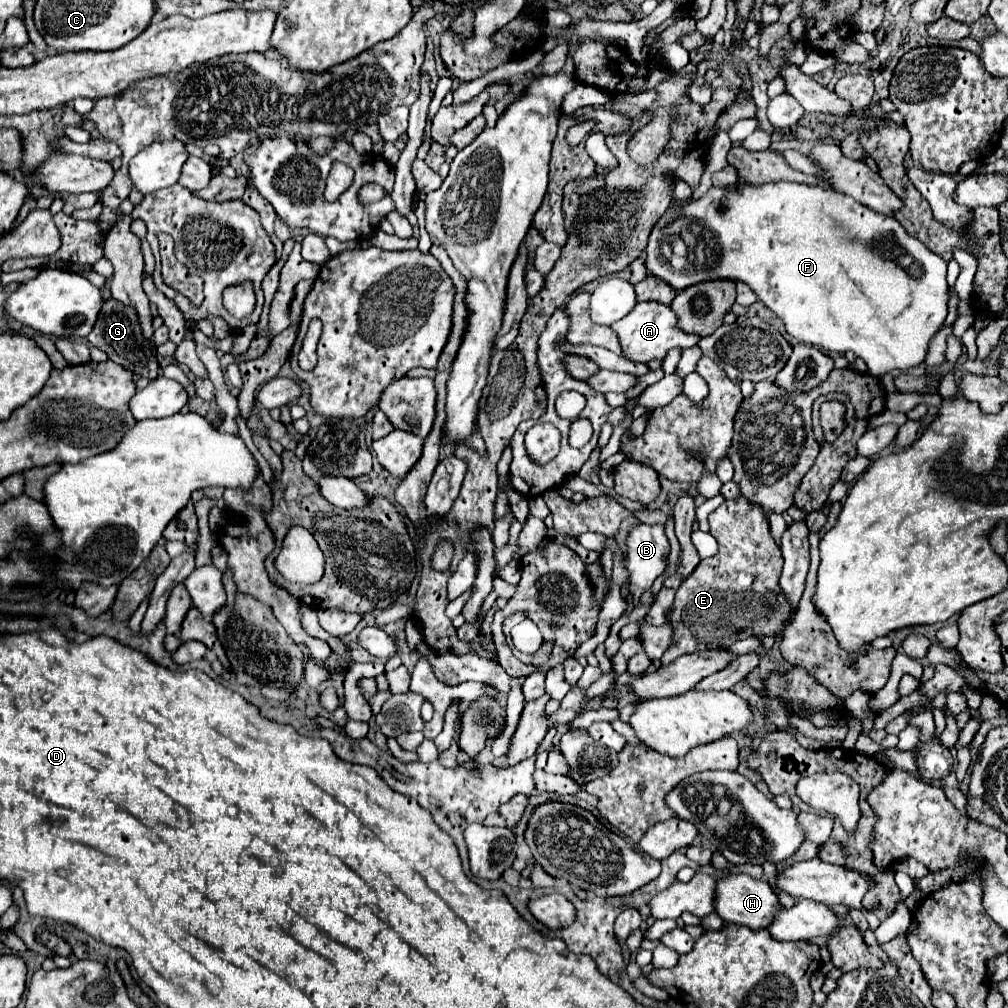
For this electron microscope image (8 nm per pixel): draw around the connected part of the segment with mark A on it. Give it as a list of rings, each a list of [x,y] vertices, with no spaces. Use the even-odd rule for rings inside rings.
[[[640,301],[624,319],[612,323],[612,329],[620,335],[620,343],[624,349],[624,357],[640,363],[648,363],[650,359],[662,359],[672,347],[694,347],[700,341],[700,335],[688,335],[678,327],[678,315],[670,305],[658,301]]]

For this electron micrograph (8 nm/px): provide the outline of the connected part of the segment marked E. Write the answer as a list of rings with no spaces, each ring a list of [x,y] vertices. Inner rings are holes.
[[[746,497],[726,499],[718,509],[714,509],[708,515],[708,523],[710,523],[712,537],[718,541],[718,553],[712,559],[700,561],[676,591],[676,599],[674,599],[676,611],[670,619],[676,637],[676,647],[670,647],[664,653],[664,657],[660,659],[662,666],[670,665],[682,653],[686,655],[686,653],[712,649],[712,647],[730,647],[754,635],[776,637],[786,629],[786,625],[796,615],[796,607],[792,607],[786,593],[780,589],[780,573],[782,573],[784,557],[778,543],[772,537],[770,523],[764,509],[748,501]]]

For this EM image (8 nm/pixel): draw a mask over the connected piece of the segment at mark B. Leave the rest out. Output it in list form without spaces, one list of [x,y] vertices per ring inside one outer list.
[[[632,525],[624,543],[622,565],[628,571],[628,585],[648,591],[656,577],[666,569],[670,541],[662,525]]]

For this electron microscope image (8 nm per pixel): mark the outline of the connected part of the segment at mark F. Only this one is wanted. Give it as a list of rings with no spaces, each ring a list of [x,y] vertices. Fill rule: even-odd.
[[[790,181],[764,183],[764,185],[736,185],[734,189],[728,189],[728,191],[718,189],[718,187],[712,187],[708,191],[708,195],[692,201],[680,213],[686,215],[686,217],[694,217],[694,219],[702,221],[708,227],[708,231],[712,231],[712,235],[716,237],[716,243],[720,245],[720,255],[718,255],[716,263],[710,265],[710,267],[706,265],[706,267],[692,271],[692,273],[686,273],[685,270],[674,271],[672,263],[666,261],[662,257],[662,253],[660,253],[660,245],[662,243],[648,243],[648,249],[646,249],[646,253],[648,253],[648,257],[646,257],[646,269],[648,269],[648,273],[658,275],[660,279],[664,279],[672,287],[676,287],[676,291],[682,291],[684,287],[690,287],[692,283],[698,283],[702,279],[718,279],[720,277],[720,279],[744,281],[744,283],[748,283],[752,287],[752,291],[756,293],[758,301],[762,301],[776,317],[780,317],[784,321],[784,325],[786,325],[786,331],[792,337],[796,337],[800,343],[822,347],[822,349],[832,351],[832,353],[852,351],[852,353],[856,353],[856,357],[864,359],[864,363],[868,365],[868,371],[874,377],[882,377],[882,375],[892,373],[892,371],[906,371],[910,367],[920,365],[926,359],[926,353],[930,349],[932,337],[942,327],[942,319],[946,319],[946,315],[948,315],[948,301],[950,301],[948,281],[946,281],[946,267],[948,267],[948,263],[942,257],[934,255],[928,247],[924,247],[924,243],[920,243],[916,237],[908,237],[908,233],[904,231],[904,227],[900,223],[896,223],[894,217],[886,217],[886,215],[868,211],[868,207],[852,201],[850,197],[846,197],[842,193],[826,191],[826,189],[810,187],[810,185],[800,185],[800,183],[790,183]]]

